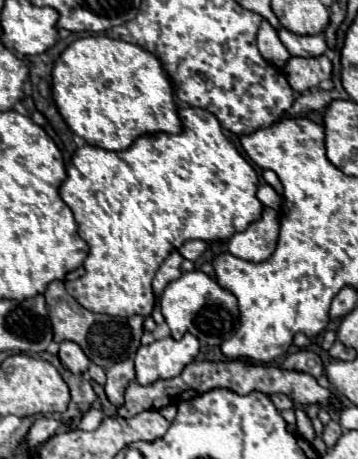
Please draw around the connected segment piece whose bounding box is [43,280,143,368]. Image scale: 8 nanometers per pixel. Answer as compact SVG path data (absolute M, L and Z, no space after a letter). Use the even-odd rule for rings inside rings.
M55 280L45 290L45 302L49 308L49 318L53 326L53 340L63 342L71 340L81 346L81 350L87 354L87 358L103 368L109 368L115 362L121 362L123 358L135 356L137 348L141 346L141 334L143 334L143 318L131 316L131 318L113 318L107 314L95 314L79 306L79 302L65 290L61 280Z

